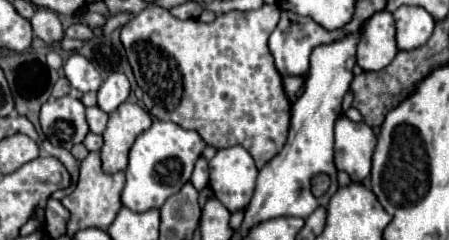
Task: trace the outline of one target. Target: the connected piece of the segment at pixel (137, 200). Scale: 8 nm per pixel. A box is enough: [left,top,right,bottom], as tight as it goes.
[122,119,206,211]

